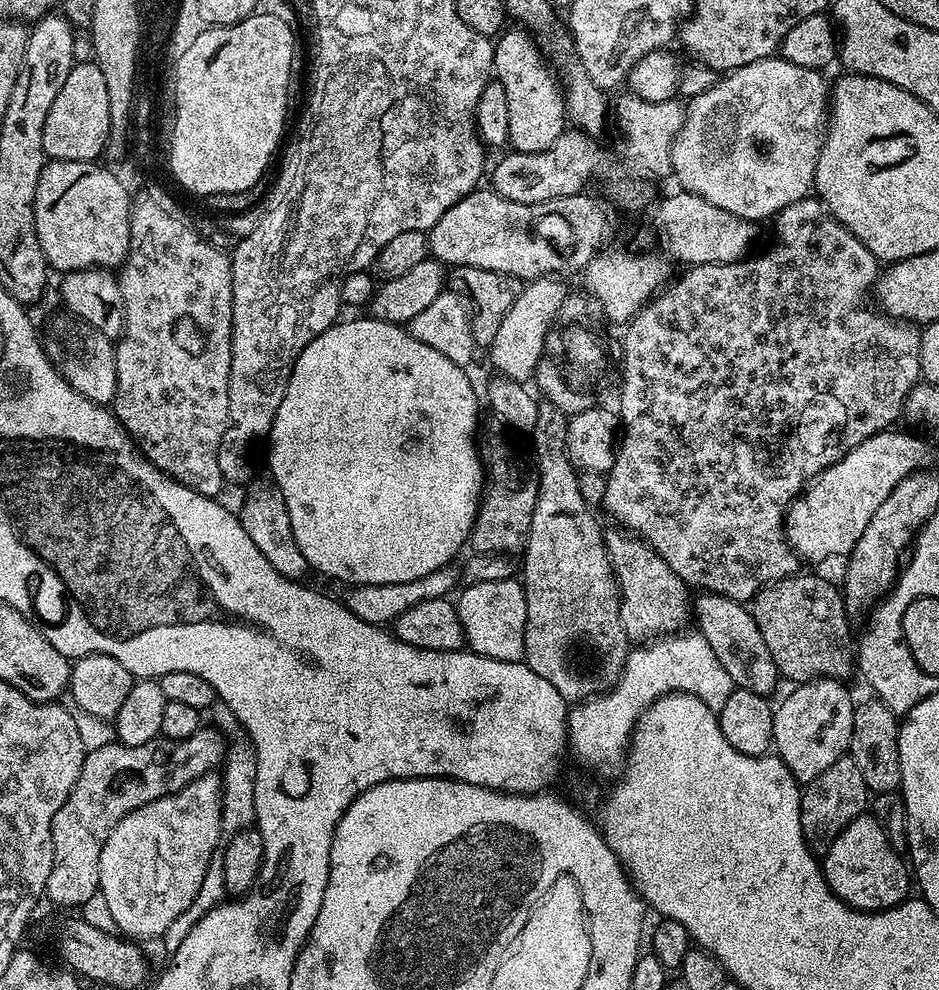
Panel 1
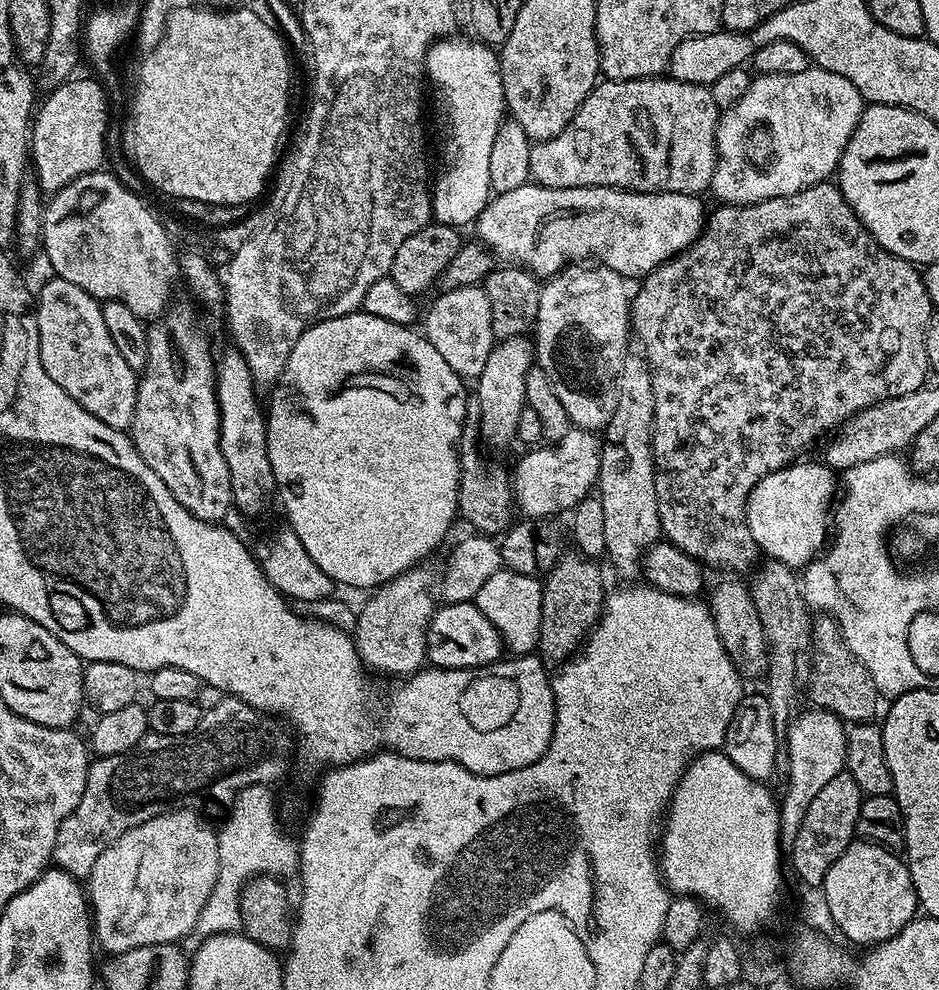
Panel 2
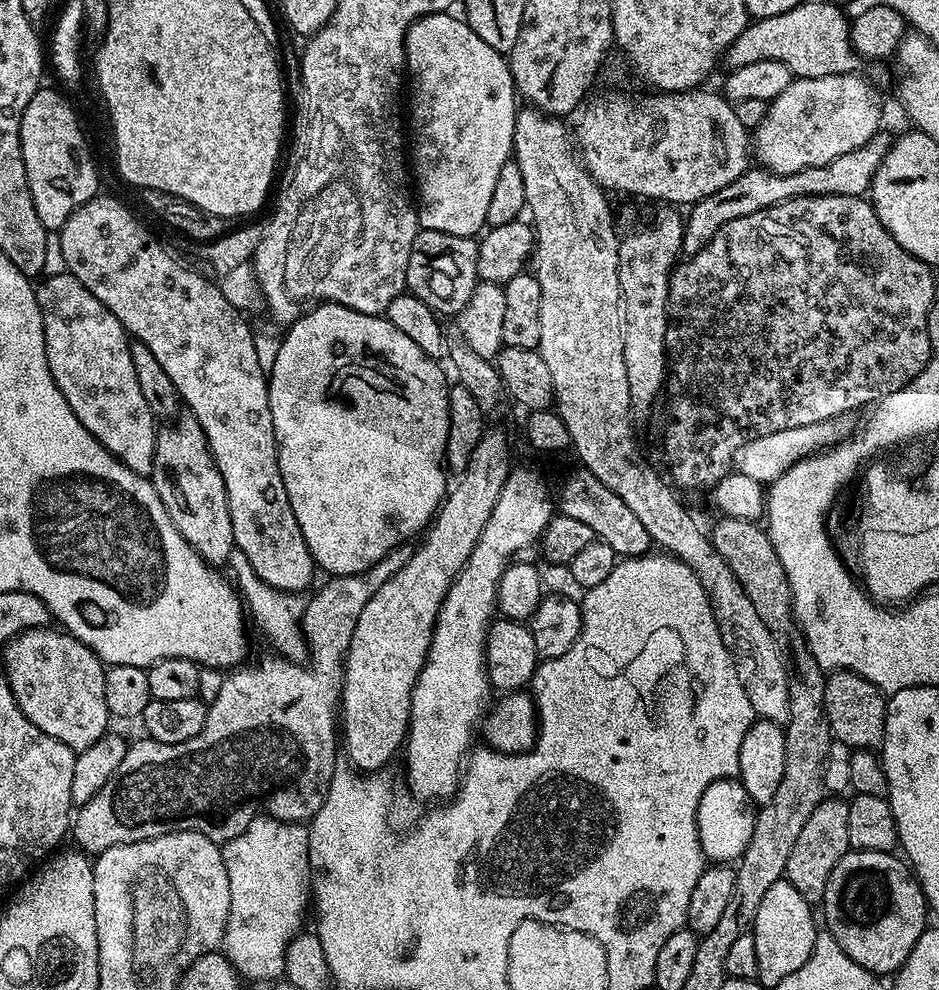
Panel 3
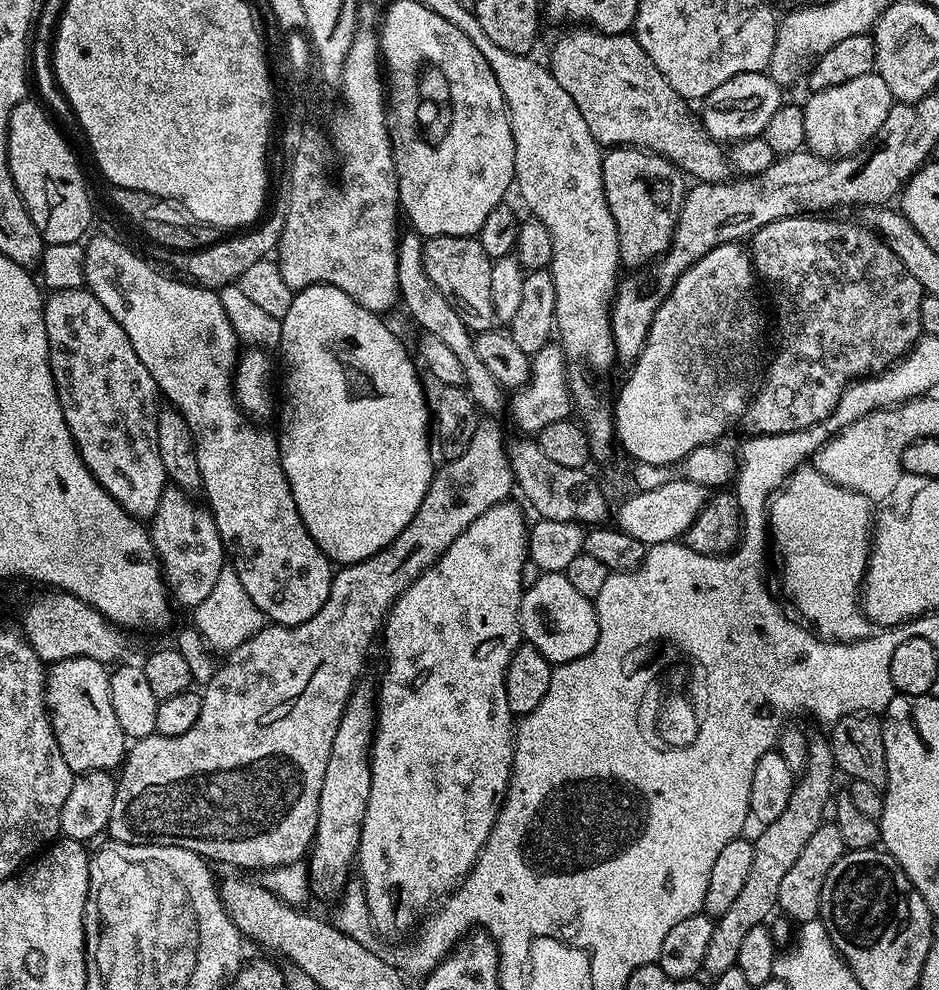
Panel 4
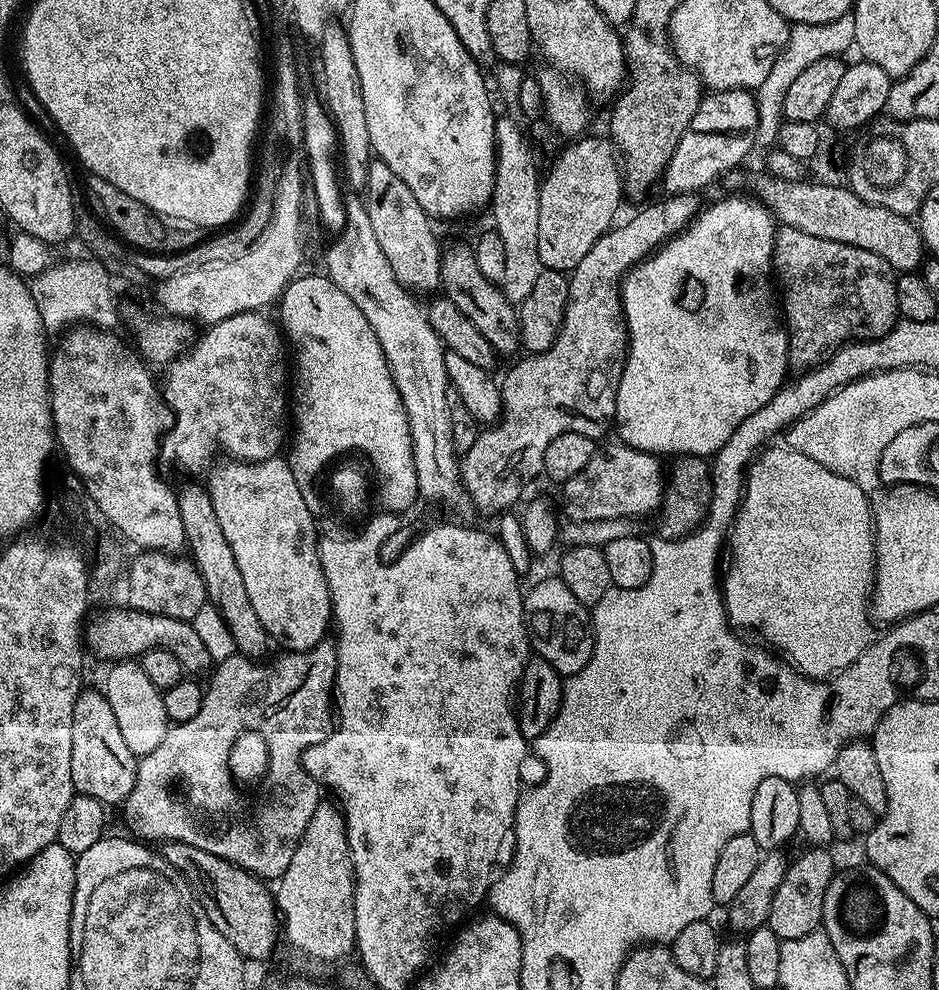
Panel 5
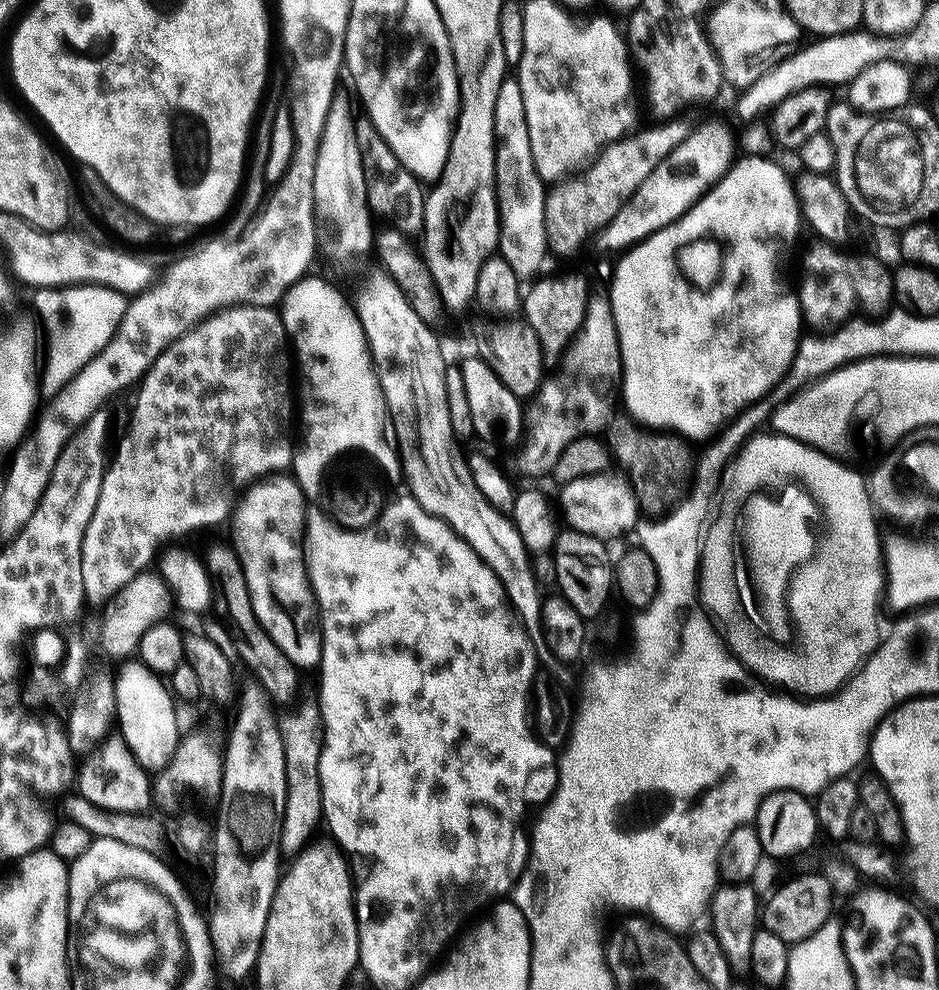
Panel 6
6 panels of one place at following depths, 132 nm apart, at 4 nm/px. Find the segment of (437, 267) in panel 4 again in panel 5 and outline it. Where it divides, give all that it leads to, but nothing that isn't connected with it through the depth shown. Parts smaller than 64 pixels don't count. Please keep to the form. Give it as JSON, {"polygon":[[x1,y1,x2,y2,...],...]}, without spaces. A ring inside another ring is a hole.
{"polygon":[[471,247,452,248,449,252,447,249,443,253,440,283,443,295,450,302,454,302,454,306,458,306,458,310,462,310,462,314,466,314,466,318,474,322,474,326,478,326,478,330,482,330,486,342,494,346,497,354,504,357,521,351,520,313,517,305,507,299,501,285,492,284,490,278,482,274,482,270,478,268,475,251]]}

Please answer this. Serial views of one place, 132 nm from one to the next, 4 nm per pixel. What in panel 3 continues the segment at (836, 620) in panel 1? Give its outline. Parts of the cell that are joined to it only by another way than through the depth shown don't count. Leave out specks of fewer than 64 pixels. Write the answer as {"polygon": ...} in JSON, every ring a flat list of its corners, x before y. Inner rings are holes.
{"polygon":[[836,670,824,681,824,717,828,719,833,741,837,745,845,744,848,750,876,750,883,745,885,707,885,693,875,688,869,680,862,678,856,672]]}

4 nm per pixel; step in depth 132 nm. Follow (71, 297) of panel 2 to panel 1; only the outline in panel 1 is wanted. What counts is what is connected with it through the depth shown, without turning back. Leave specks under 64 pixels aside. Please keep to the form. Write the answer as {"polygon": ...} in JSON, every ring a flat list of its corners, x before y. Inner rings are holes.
{"polygon":[[63,314,52,324,52,337,46,340,46,351,49,360,55,364,60,375,78,394,90,398,96,404,108,406,115,401,118,386,116,369,116,349,113,341,86,322,77,320,71,315]]}

